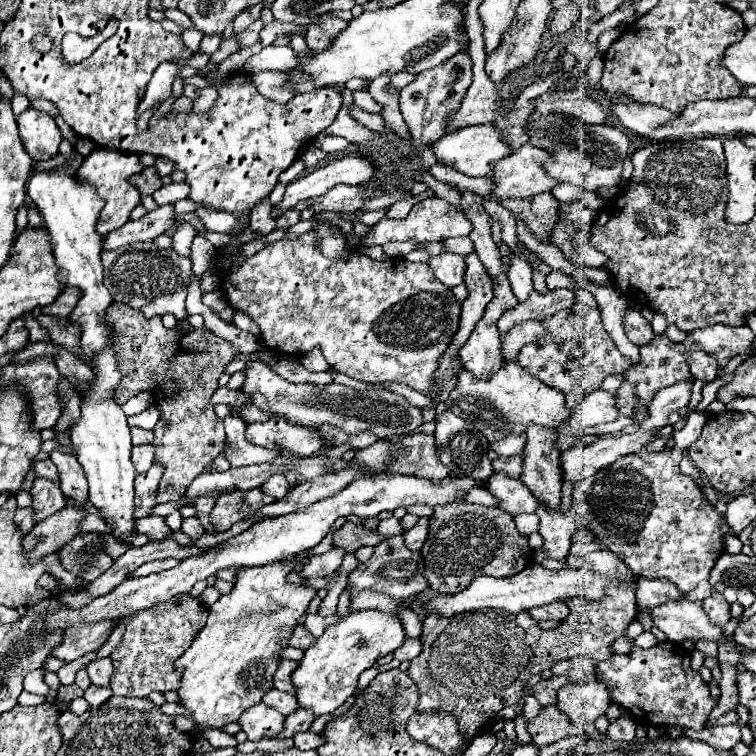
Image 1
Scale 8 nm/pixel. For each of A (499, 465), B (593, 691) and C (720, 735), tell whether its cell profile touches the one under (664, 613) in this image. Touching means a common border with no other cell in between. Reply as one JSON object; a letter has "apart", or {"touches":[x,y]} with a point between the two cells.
{"A":"apart","B":"apart","C":"apart"}

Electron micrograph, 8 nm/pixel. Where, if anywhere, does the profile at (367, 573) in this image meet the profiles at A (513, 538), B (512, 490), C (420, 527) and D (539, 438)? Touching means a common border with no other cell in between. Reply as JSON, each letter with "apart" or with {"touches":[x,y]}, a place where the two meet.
{"A":{"touches":[424,568]},"B":"apart","C":{"touches":[408,546]},"D":"apart"}

